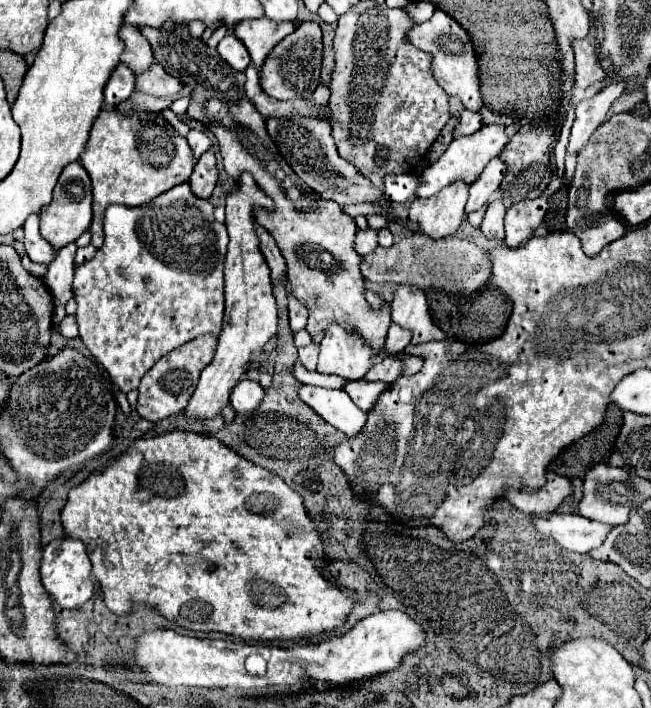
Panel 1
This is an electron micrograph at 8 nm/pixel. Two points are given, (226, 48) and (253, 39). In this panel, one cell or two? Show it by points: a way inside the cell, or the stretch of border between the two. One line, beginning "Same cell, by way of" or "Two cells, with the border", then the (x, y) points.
Two cells, with the border (231, 33), (234, 33), (236, 35), (236, 38), (239, 38), (244, 43), (244, 46), (246, 46), (248, 52), (250, 53), (251, 63)

